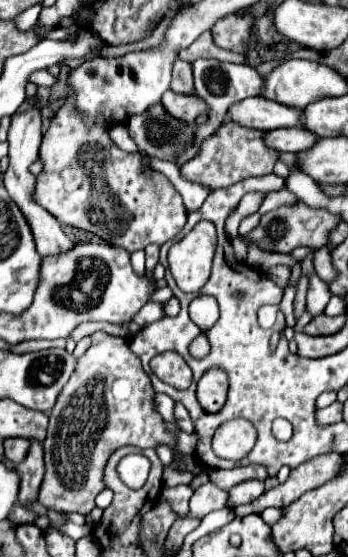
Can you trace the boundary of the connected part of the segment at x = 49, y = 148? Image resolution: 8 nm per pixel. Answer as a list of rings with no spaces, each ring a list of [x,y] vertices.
[[[69,97],[57,109],[55,117],[51,119],[49,129],[43,135],[39,161],[43,161],[43,173],[37,175],[33,199],[37,205],[47,209],[59,223],[71,225],[89,233],[99,235],[103,241],[115,247],[123,247],[129,253],[137,249],[145,249],[149,243],[163,245],[165,241],[173,239],[187,221],[187,209],[181,201],[181,195],[173,189],[165,175],[159,171],[145,171],[141,169],[141,155],[139,153],[125,153],[109,137],[107,125],[99,121],[99,125],[83,125],[83,117],[79,117],[79,109],[75,109],[75,101]]]

